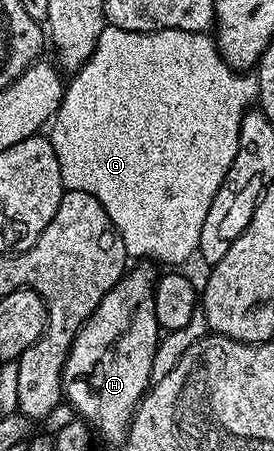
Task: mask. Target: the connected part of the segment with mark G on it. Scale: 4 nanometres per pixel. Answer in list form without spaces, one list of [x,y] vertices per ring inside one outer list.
[[[106,24],[105,29],[99,35],[99,43],[95,45],[95,51],[91,55],[91,59],[87,59],[83,63],[83,67],[68,78],[65,86],[65,94],[61,100],[61,106],[59,107],[59,111],[53,117],[51,128],[48,130],[47,136],[49,142],[55,147],[55,159],[59,159],[59,175],[61,176],[61,182],[65,185],[66,190],[74,189],[75,191],[87,191],[87,195],[95,195],[95,199],[99,199],[99,203],[103,203],[107,215],[111,215],[111,223],[115,223],[115,227],[123,239],[123,247],[130,258],[137,257],[133,259],[153,259],[149,257],[158,257],[159,260],[166,261],[166,263],[169,264],[166,266],[181,267],[181,264],[183,264],[189,256],[194,256],[194,254],[197,253],[199,231],[203,231],[203,219],[207,219],[207,211],[211,211],[211,199],[215,199],[215,191],[219,191],[219,187],[223,183],[223,179],[227,175],[227,171],[231,167],[231,163],[239,151],[239,133],[241,131],[243,119],[245,118],[246,113],[254,108],[257,100],[256,76],[249,71],[232,69],[232,67],[221,58],[221,52],[217,50],[217,42],[209,33],[192,33],[191,31],[179,31],[178,29],[164,29],[163,31],[155,31],[154,33],[136,33],[135,31],[123,31],[119,27]]]

